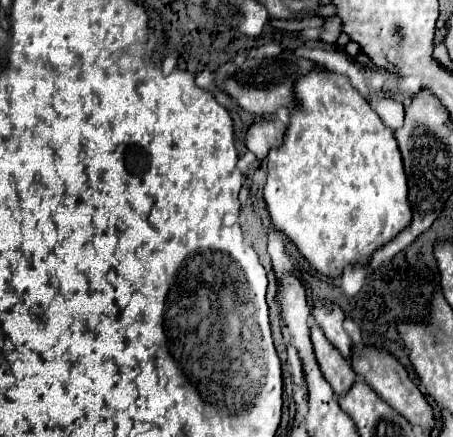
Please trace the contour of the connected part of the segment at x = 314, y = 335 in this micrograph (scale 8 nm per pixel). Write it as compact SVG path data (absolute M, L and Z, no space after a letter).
M311 325L311 341L313 341L313 349L315 349L317 363L321 367L321 373L333 387L335 395L341 397L355 383L355 371L351 369L349 361L327 341L319 325Z

